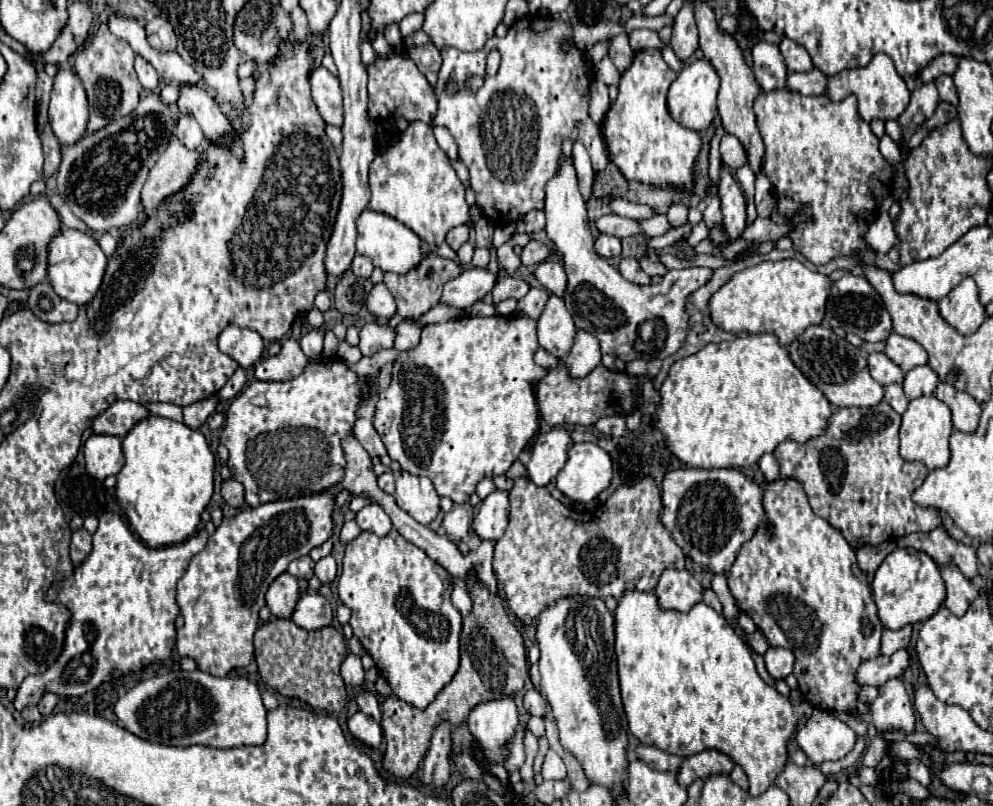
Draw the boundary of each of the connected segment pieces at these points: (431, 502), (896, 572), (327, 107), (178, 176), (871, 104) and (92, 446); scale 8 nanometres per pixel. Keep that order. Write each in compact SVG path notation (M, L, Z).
M400 472L396 476L394 500L402 510L406 510L414 520L424 526L428 526L440 512L440 496L436 494L430 478L424 476Z
M900 548L890 552L874 574L872 596L878 608L880 622L890 630L900 630L906 624L924 622L946 600L946 586L940 576L938 564L924 552Z
M316 66L310 74L312 100L326 120L326 124L342 128L342 88L338 78L334 78L324 66Z
M170 138L166 152L150 168L148 180L142 188L142 206L148 216L156 212L166 196L178 192L184 184L188 184L190 176L198 168L198 160L198 150L186 150L186 146L178 142L178 138Z
M876 54L872 62L864 68L852 68L852 70L842 70L840 74L834 74L828 78L828 92L826 96L834 102L854 94L858 98L858 112L860 116L870 122L874 118L886 122L886 120L896 120L908 106L910 102L910 90L906 88L906 82L898 76L894 62L886 54Z
M108 434L90 436L84 444L84 458L90 476L98 480L116 476L124 466L122 438L108 436Z

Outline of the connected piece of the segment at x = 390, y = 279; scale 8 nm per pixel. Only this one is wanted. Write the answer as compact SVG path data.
M428 254L418 268L414 268L412 272L400 276L400 274L394 274L394 272L386 272L384 276L384 284L386 288L390 290L390 294L394 296L396 300L396 306L398 306L398 314L402 318L408 318L408 320L416 320L420 318L422 314L426 314L430 308L438 306L442 302L442 288L444 284L450 280L450 278L456 278L458 274L462 272L460 264L454 262L454 260L446 260L446 258L440 258L436 254Z

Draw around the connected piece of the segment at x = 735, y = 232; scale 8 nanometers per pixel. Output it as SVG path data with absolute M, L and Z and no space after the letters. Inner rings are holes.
M722 166L720 170L720 184L718 194L722 200L722 216L724 216L724 228L730 238L730 242L736 242L742 238L742 232L748 228L748 214L746 214L746 198L736 182L736 178Z

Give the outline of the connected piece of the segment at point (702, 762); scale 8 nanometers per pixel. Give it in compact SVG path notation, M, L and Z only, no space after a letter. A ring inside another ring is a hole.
M704 750L700 754L688 756L678 770L678 784L688 786L696 778L708 778L710 774L730 774L734 770L730 756L718 750Z

